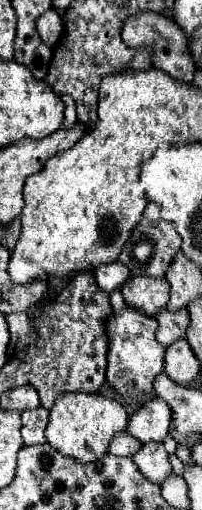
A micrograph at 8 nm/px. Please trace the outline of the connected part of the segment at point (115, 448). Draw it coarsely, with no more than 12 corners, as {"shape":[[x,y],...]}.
{"shape":[[128,431],[116,435],[108,453],[120,457],[132,457],[142,443],[130,439]]}

